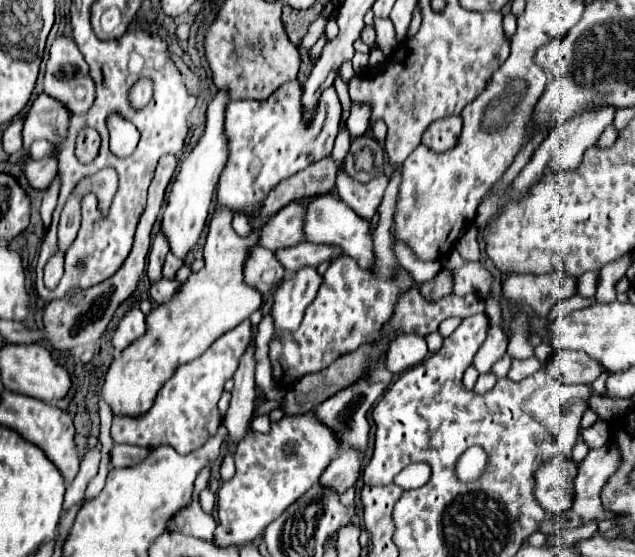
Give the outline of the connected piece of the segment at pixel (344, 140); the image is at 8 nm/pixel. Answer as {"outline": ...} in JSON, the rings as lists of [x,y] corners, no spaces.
{"outline":[[[340,129],[340,133],[338,133],[338,137],[336,137],[336,143],[334,143],[334,151],[332,151],[332,157],[336,159],[336,161],[342,161],[344,159],[344,155],[348,153],[348,147],[350,147],[350,133],[348,133],[348,129]]]}

